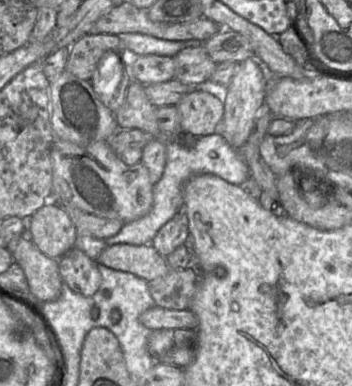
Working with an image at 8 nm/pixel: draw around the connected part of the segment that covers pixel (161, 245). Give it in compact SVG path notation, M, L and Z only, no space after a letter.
M179 212L160 228L151 245L163 256L168 257L177 247L189 241L188 219L184 212Z

